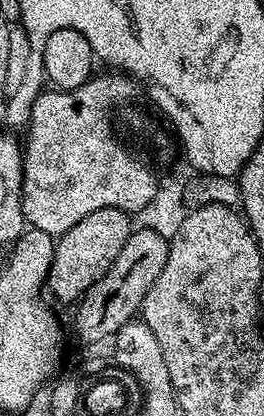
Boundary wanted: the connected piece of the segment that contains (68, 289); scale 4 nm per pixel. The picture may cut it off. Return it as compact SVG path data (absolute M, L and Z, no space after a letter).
M97 209L97 213L89 213L89 217L81 217L73 229L58 236L55 245L55 256L47 274L46 286L63 303L78 304L87 290L117 261L117 253L121 253L121 245L131 236L133 224L132 216L121 209Z

